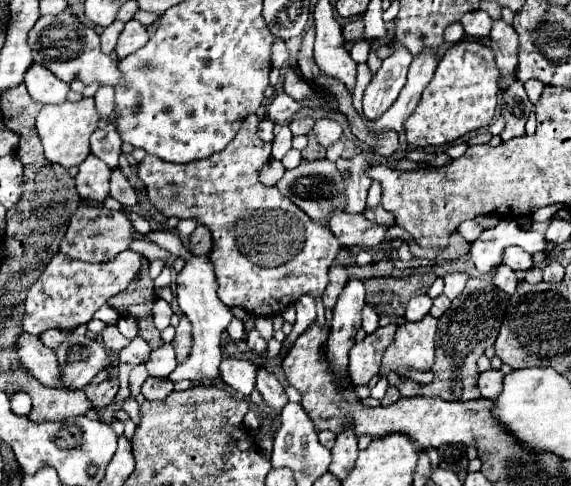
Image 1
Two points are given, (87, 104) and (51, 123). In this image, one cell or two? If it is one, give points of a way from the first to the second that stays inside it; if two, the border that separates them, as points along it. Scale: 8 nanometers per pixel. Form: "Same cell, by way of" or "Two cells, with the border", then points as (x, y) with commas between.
Same cell, by way of (71, 120)

